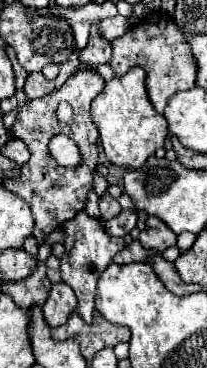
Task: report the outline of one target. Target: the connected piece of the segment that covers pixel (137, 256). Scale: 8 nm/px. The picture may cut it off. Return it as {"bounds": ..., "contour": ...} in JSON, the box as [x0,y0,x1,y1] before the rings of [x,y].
{"bounds":[113,240,155,264],"contour":[[[133,240],[125,250],[121,250],[115,258],[113,258],[113,262],[115,264],[131,264],[131,262],[143,262],[145,258],[149,258],[149,256],[153,256],[155,252],[151,252],[151,250],[145,250],[137,240]]]}

